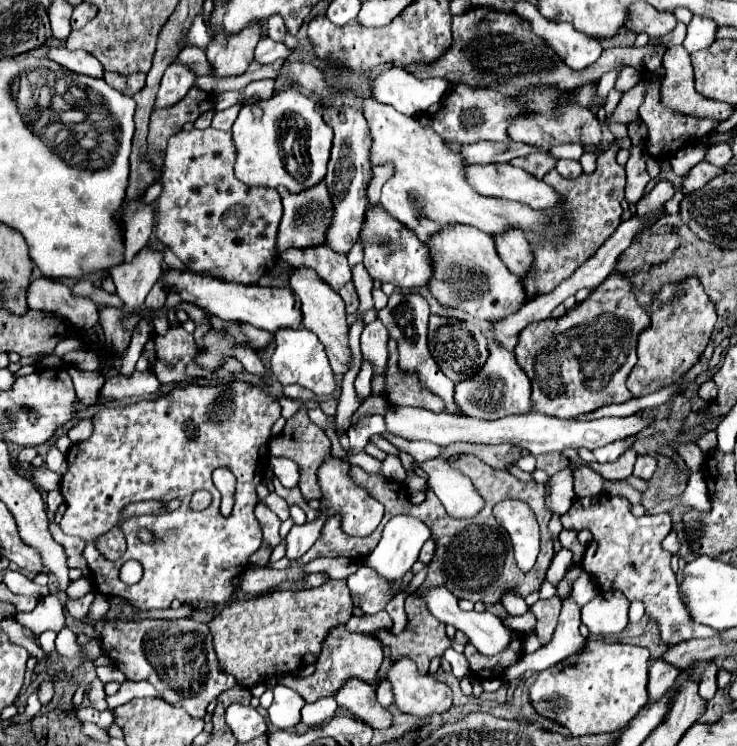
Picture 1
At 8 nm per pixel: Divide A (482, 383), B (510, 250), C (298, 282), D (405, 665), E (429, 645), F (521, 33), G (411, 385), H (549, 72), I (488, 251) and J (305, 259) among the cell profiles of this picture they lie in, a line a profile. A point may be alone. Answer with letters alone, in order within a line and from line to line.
A
B
C
D
E
F H
G
I
J

